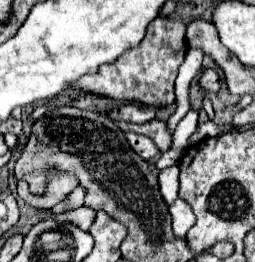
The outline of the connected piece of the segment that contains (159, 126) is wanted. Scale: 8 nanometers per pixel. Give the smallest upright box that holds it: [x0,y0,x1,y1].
[120,120,172,152]

